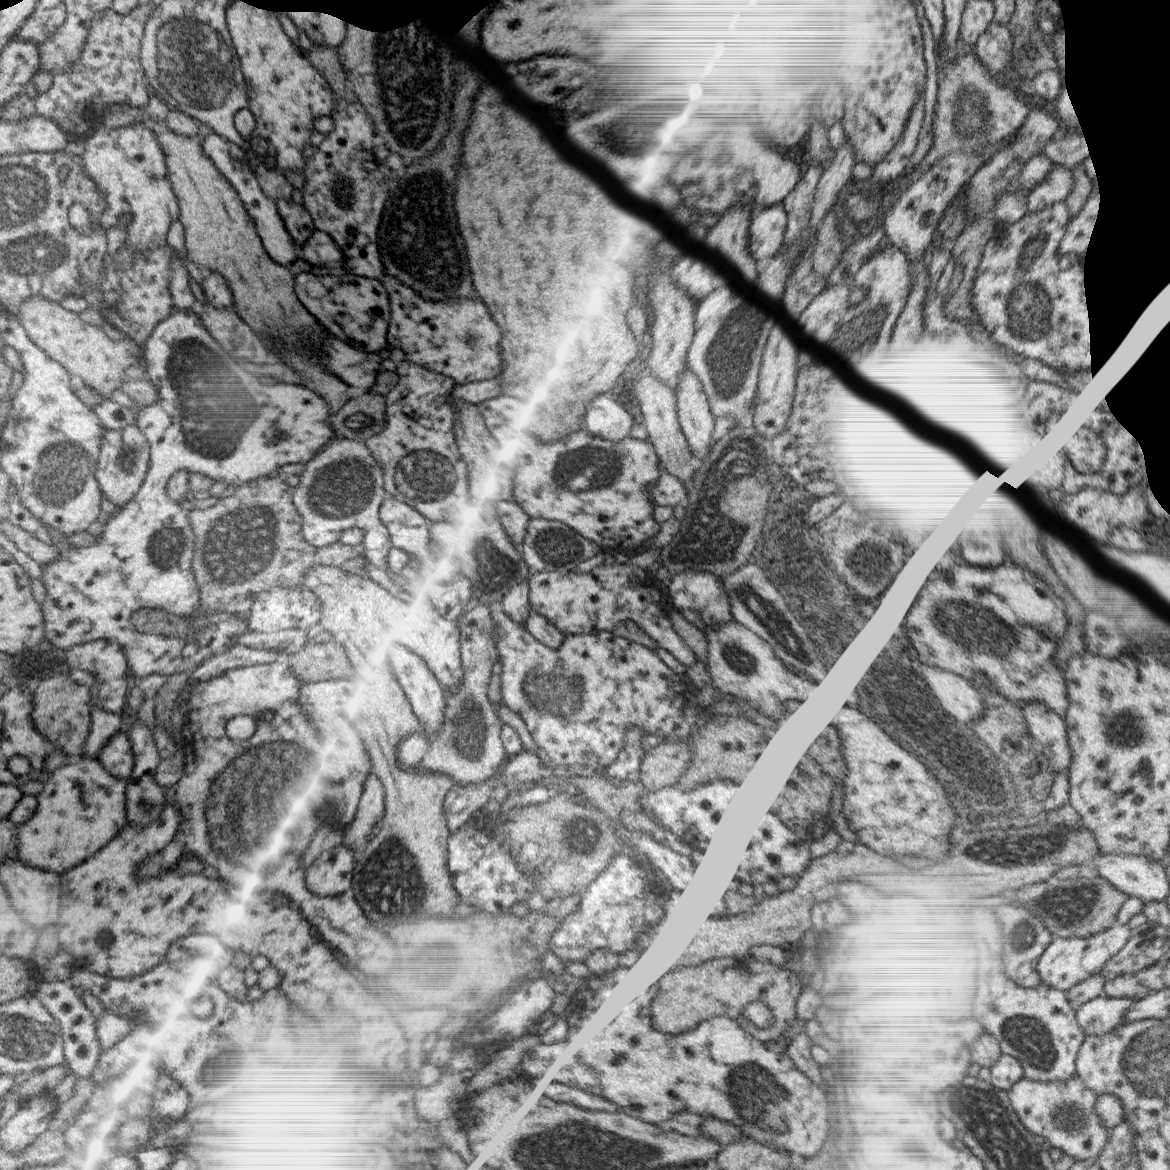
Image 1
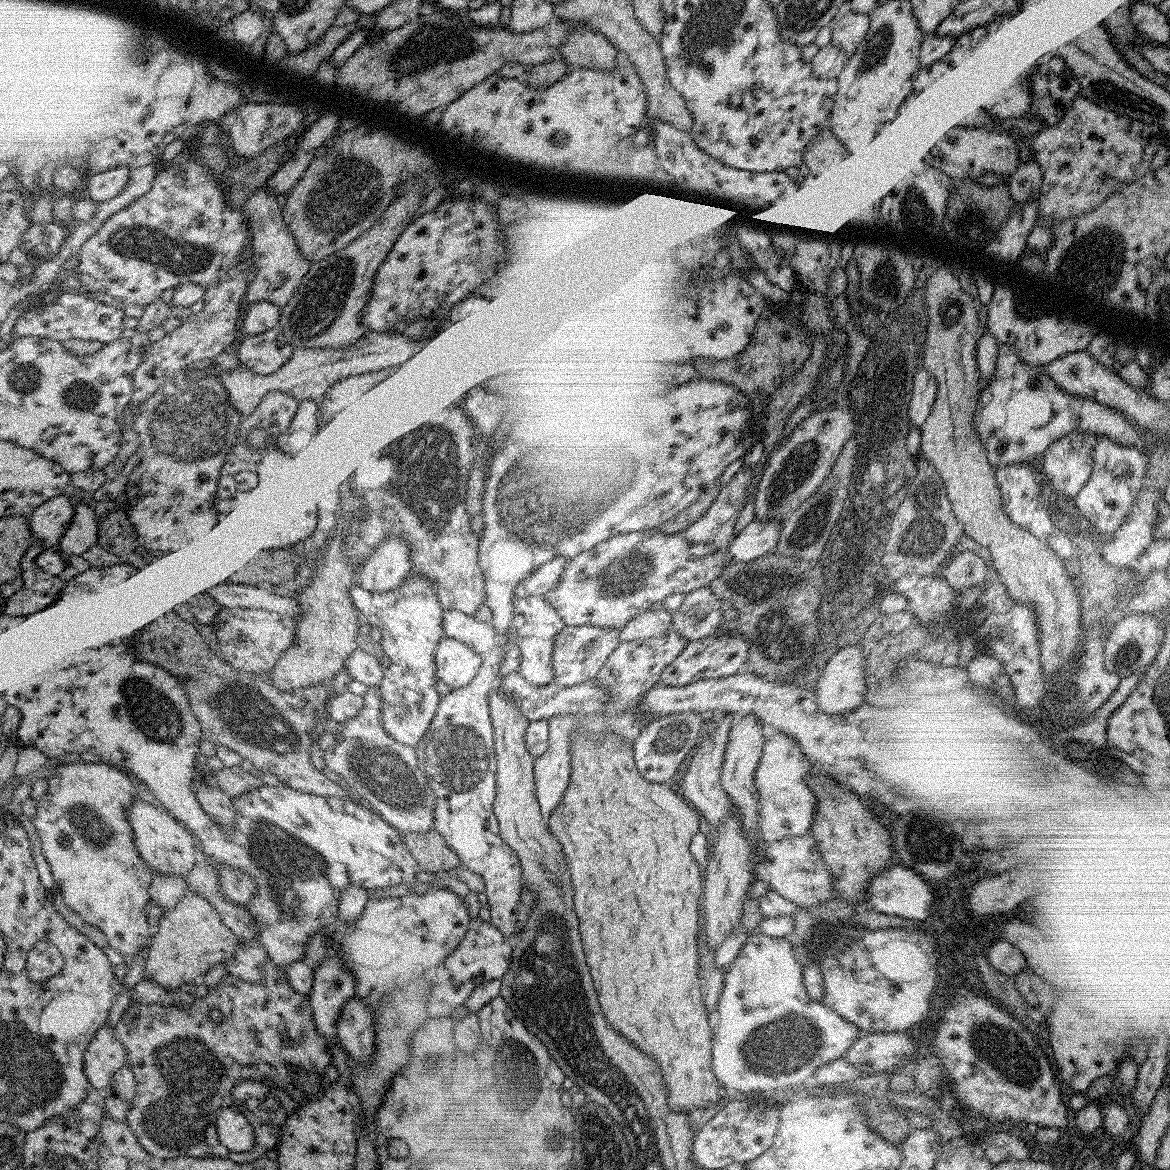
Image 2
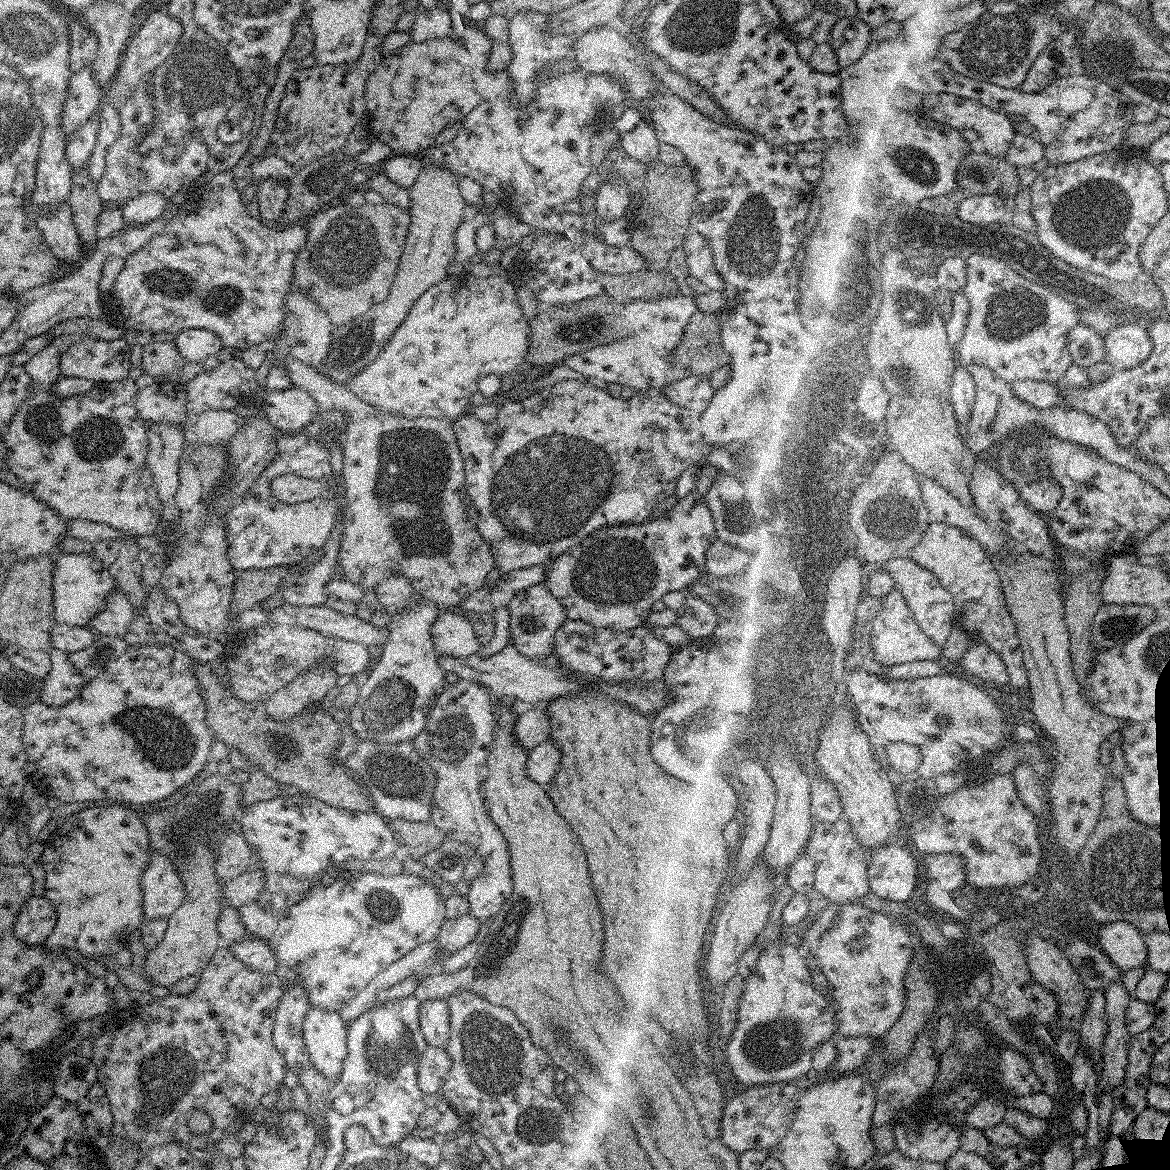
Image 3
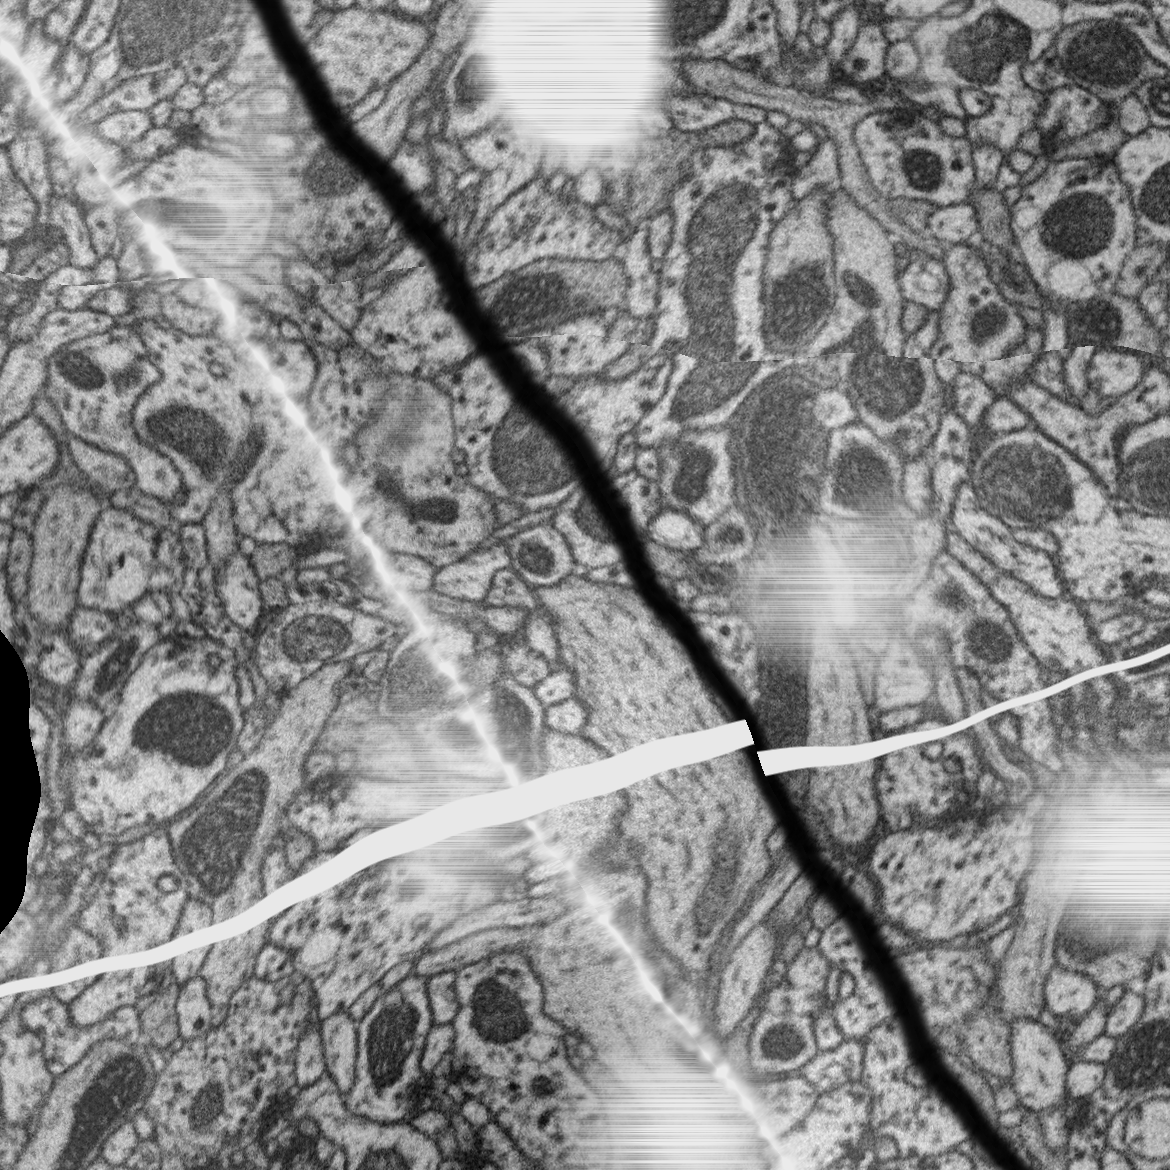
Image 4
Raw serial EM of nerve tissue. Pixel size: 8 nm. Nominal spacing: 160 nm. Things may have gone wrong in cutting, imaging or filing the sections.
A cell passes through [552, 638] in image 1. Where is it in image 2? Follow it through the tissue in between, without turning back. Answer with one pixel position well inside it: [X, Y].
[544, 580]

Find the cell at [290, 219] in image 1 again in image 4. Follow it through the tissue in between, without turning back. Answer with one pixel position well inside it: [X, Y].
[439, 1043]

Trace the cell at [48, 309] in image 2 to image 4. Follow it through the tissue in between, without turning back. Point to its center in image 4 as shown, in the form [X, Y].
[114, 301]

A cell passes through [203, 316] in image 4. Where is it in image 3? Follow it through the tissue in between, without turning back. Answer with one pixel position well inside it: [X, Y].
[162, 360]

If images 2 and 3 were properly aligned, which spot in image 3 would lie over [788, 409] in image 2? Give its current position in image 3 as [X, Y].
[718, 403]

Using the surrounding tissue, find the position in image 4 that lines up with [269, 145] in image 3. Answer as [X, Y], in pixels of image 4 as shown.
[256, 66]

